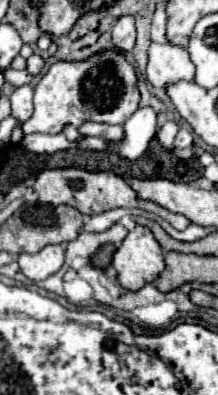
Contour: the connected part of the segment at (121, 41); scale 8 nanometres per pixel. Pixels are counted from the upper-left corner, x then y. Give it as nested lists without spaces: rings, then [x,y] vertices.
[[[120,16],[112,30],[112,42],[120,52],[130,52],[136,42],[136,26],[134,16]]]

